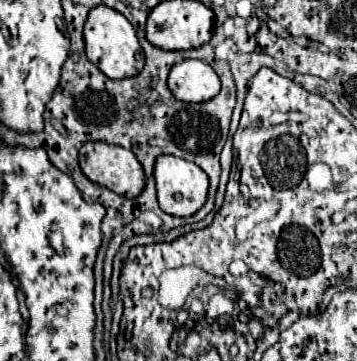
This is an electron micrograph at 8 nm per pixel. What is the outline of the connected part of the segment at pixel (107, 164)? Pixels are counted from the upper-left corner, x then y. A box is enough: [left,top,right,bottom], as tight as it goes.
[80,141,144,199]

